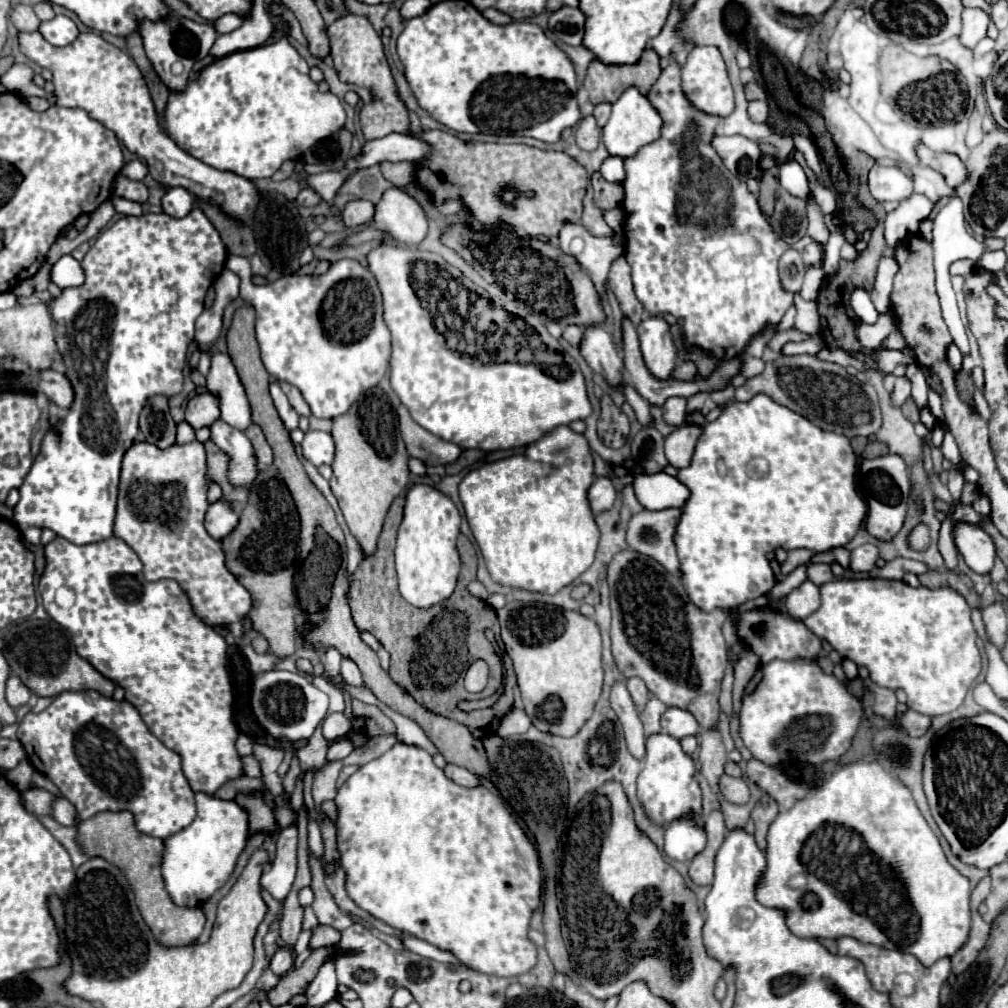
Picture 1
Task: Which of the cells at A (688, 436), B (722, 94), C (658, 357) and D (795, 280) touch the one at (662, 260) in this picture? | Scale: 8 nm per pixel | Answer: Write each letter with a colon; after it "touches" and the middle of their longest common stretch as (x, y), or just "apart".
A: apart
B: touches (690, 103)
C: touches (653, 316)
D: touches (780, 275)

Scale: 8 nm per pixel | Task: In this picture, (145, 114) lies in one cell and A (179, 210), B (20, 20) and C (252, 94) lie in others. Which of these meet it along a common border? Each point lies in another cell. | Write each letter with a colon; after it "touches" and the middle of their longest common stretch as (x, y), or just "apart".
A: touches (184, 188)
B: touches (26, 31)
C: touches (198, 158)

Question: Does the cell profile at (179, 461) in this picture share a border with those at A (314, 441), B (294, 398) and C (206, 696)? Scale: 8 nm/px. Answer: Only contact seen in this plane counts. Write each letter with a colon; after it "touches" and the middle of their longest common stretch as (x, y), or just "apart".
A: apart
B: apart
C: touches (165, 578)

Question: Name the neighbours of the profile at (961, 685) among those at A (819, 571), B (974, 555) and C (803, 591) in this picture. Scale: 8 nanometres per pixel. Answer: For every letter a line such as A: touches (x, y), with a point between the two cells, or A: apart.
A: touches (827, 582)
B: apart
C: touches (819, 604)

